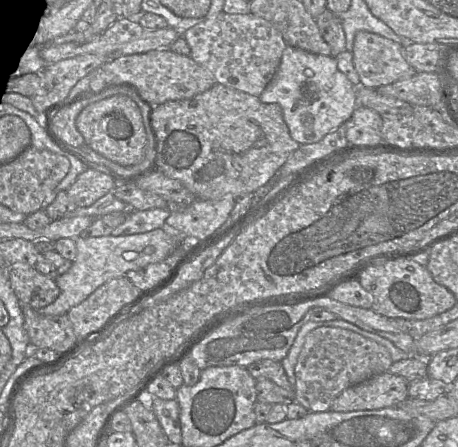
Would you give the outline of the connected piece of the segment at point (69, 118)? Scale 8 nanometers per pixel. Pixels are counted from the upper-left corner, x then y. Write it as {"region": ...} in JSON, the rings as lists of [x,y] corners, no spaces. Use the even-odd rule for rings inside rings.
{"region":[[[126,88],[111,89],[107,92],[95,95],[84,95],[72,101],[70,105],[57,113],[50,119],[48,127],[51,135],[68,147],[82,147],[86,145],[83,136],[76,128],[76,118],[79,113],[89,104],[109,97],[109,94],[117,93],[130,96]]]}

